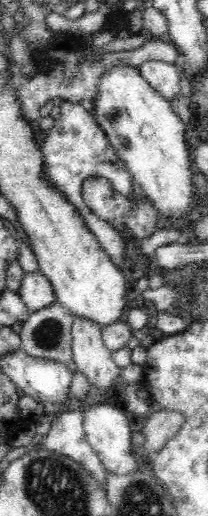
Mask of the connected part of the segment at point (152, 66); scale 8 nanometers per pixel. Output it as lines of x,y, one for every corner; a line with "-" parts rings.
150,60
140,66
140,76
170,103
181,94
179,72
175,64
160,60

